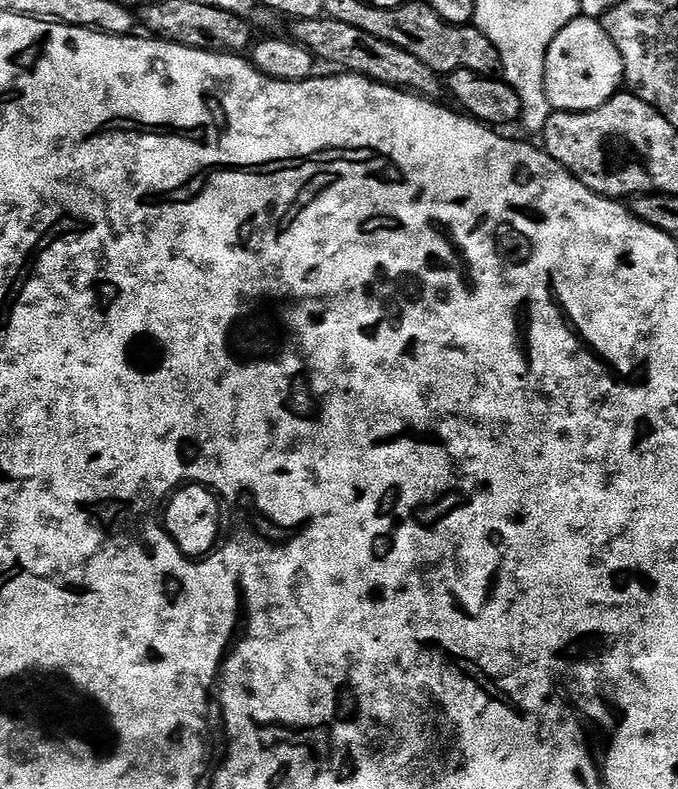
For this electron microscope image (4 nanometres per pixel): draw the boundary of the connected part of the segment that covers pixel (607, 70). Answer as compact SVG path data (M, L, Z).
M571 20L550 42L546 54L544 85L546 98L557 112L589 112L598 110L621 91L624 84L622 54L606 34L599 20Z

